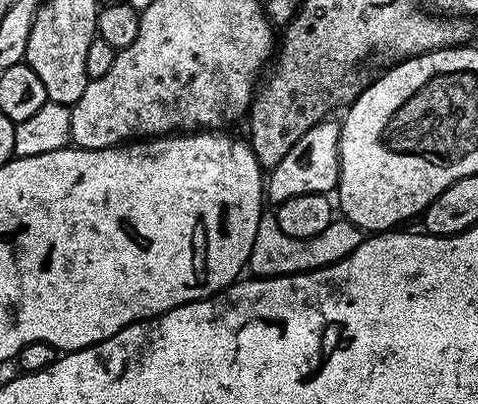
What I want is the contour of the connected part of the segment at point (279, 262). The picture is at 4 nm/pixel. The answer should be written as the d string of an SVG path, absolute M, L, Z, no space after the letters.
M265 213L259 221L259 229L255 229L255 245L251 245L247 267L257 277L318 271L320 267L326 267L350 255L359 246L362 238L363 232L360 227L356 227L344 217L337 217L331 225L327 225L327 229L323 229L323 233L315 237L292 239L287 237L287 233L283 233L283 229L279 229L276 214Z

